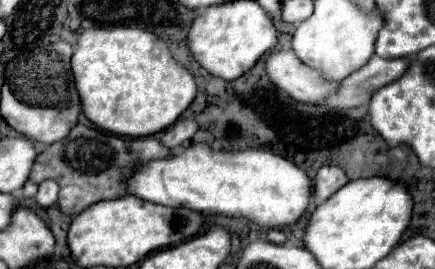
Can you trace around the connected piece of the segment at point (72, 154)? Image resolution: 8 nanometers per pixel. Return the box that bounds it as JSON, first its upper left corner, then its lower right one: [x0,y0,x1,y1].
[30,123,172,215]

